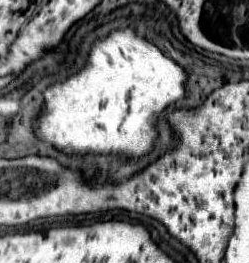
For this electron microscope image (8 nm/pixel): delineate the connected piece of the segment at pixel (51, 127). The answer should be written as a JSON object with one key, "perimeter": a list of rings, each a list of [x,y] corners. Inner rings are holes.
{"perimeter":[[[131,28],[111,32],[107,38],[93,44],[89,60],[79,74],[45,90],[45,112],[35,122],[35,130],[43,140],[67,154],[115,152],[127,158],[145,156],[155,140],[155,116],[185,96],[185,80],[187,74],[177,62],[167,58],[149,40],[137,36]]]}

